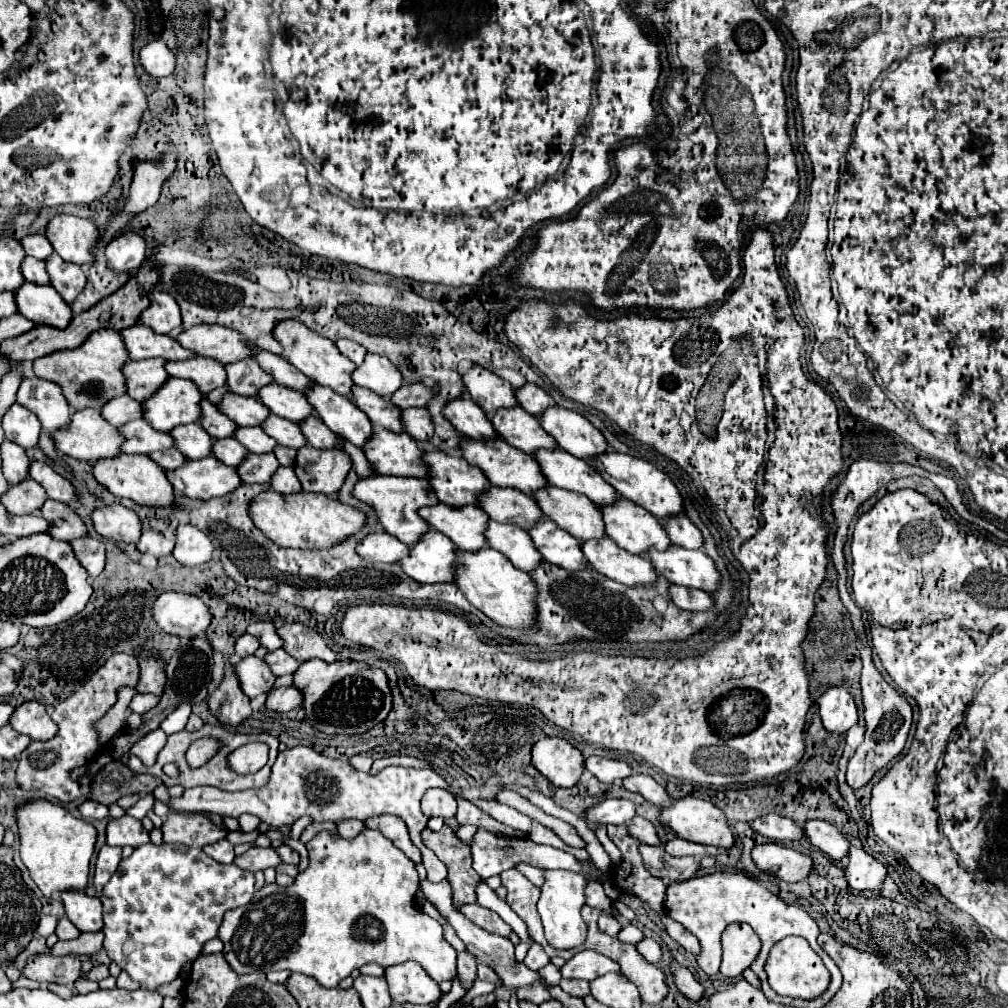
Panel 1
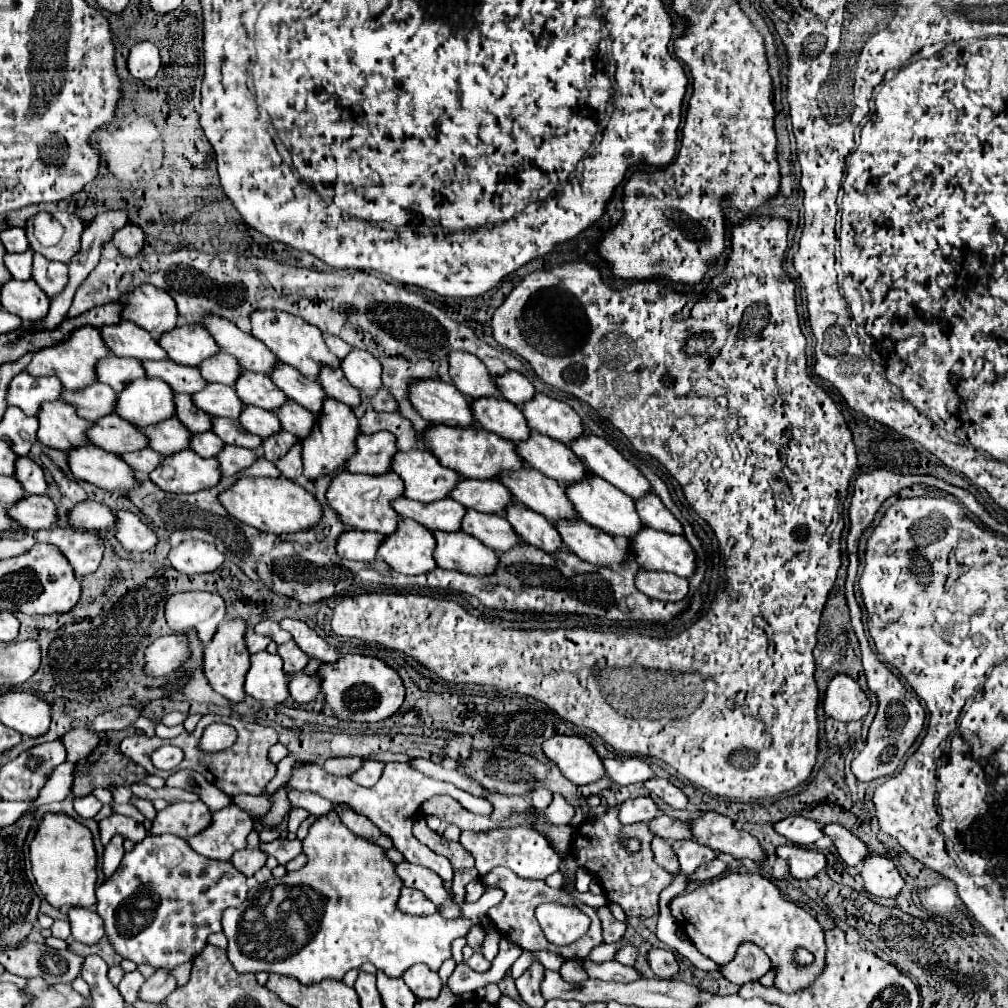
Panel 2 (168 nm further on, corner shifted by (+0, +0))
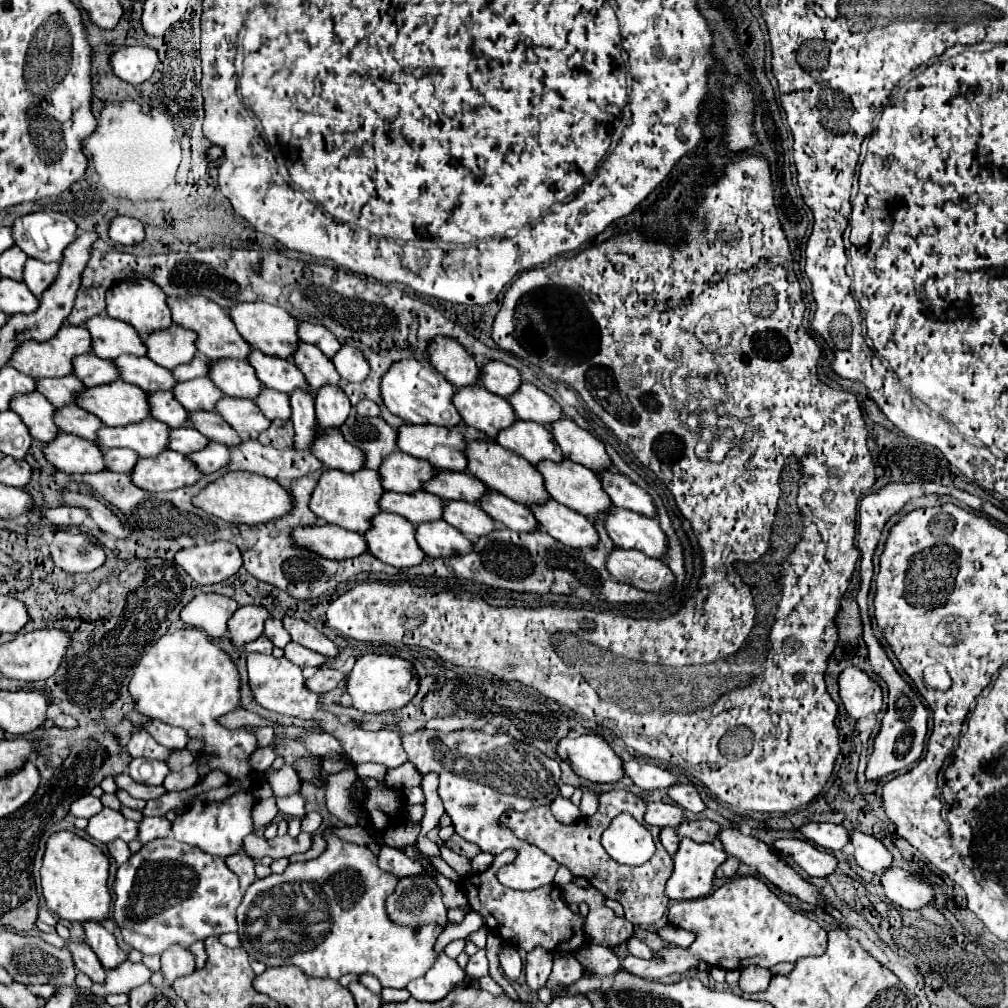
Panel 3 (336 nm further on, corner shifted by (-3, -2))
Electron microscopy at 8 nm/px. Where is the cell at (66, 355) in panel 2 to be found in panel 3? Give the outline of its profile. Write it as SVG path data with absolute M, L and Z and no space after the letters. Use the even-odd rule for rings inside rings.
M64 325L52 339L38 343L38 341L24 341L18 351L12 355L10 365L14 369L18 369L20 373L40 379L40 377L68 377L74 375L72 373L72 359L78 355L84 355L92 351L92 335L88 333L86 327L72 327L72 325Z

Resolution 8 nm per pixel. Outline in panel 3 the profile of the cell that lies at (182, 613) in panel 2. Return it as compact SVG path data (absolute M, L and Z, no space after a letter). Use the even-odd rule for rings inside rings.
M216 593L196 595L180 613L180 619L186 625L200 627L212 639L226 635L226 621L238 609L236 601Z

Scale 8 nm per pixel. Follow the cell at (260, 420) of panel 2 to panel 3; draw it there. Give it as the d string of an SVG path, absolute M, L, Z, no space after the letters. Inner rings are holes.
M224 397L216 405L218 415L226 419L226 423L236 429L240 435L256 435L262 433L270 427L270 419L264 417L254 401L248 399L234 399L234 397Z

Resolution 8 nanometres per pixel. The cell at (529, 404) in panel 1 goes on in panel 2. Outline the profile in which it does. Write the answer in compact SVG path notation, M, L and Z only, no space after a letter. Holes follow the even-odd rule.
M505 371L503 375L493 377L493 381L495 381L497 389L501 391L501 395L515 405L525 403L525 401L533 399L533 395L535 395L535 387L519 371Z

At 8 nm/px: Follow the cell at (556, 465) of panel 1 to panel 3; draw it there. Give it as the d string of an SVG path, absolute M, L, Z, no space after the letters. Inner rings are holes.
M518 419L516 425L502 429L496 441L532 465L538 465L540 461L564 461L562 449L552 441L552 433L544 425L532 421Z

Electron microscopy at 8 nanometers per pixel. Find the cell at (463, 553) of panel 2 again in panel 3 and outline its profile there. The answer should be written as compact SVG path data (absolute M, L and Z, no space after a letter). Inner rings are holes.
M444 519L420 523L416 527L416 541L420 549L432 559L468 553L468 549L472 549L472 541L460 531L452 529L452 525L448 525Z

